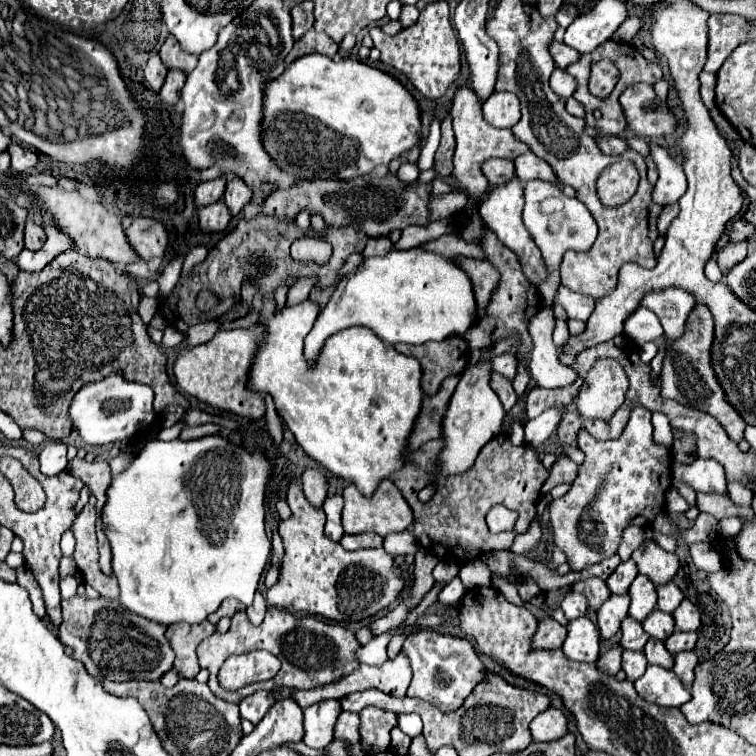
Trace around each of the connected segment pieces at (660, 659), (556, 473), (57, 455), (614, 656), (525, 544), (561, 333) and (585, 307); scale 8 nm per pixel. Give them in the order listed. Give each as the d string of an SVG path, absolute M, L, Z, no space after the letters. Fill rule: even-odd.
M650 639L646 643L644 655L646 655L650 665L660 665L660 667L666 667L666 669L672 669L672 665L674 665L674 657L666 651L664 643L658 641L658 639Z
M566 455L558 457L558 461L548 471L548 479L542 485L542 495L550 493L550 489L560 483L572 483L576 473L578 473L578 465L572 459L568 459Z
M49 440L44 444L38 453L40 459L40 471L46 477L58 475L60 471L66 471L68 466L67 446L62 441ZM49 443L49 445L46 445ZM58 444L58 445L52 445Z
M612 645L606 653L600 655L598 667L606 669L610 675L616 675L620 671L620 657L622 657L622 645Z
M537 515L533 519L526 533L518 534L516 536L515 541L510 549L511 552L517 554L526 554L537 548L543 535L538 517L539 516Z
M558 319L558 323L556 323L556 329L554 329L554 343L558 345L558 347L562 347L566 341L568 341L568 325L566 325L566 321L564 319Z
M572 293L572 297L556 297L556 301L564 305L570 319L580 319L580 321L586 321L596 305L592 297L586 297L586 295L578 297L576 293Z

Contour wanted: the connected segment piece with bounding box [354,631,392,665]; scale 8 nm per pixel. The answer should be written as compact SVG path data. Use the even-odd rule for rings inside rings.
M388 631L388 633L380 635L378 639L372 639L368 645L360 647L360 649L354 653L356 661L360 661L360 663L370 663L370 665L382 665L382 661L388 659L388 657L386 657L386 645L388 645L390 637L392 637L392 633Z

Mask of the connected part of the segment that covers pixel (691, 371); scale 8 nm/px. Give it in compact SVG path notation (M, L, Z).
M696 305L684 325L684 333L680 339L670 341L666 347L666 357L662 361L662 373L660 373L660 387L664 399L674 399L682 405L688 405L692 409L700 409L704 413L710 413L728 433L732 441L740 441L744 435L746 423L730 405L726 405L726 397L722 397L722 389L714 377L714 369L710 365L710 345L714 339L714 321L712 313L706 305Z

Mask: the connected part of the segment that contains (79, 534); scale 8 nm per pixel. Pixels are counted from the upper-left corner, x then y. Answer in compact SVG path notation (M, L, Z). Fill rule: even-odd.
M90 497L88 503L84 505L82 513L76 517L72 529L76 535L76 551L74 559L78 565L78 571L82 573L84 581L92 585L102 597L116 597L118 593L118 583L116 577L110 575L106 577L100 567L98 567L98 541L96 541L96 509L94 509L96 499Z

